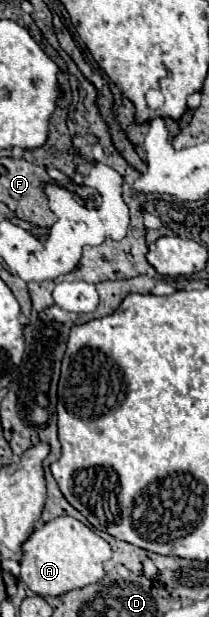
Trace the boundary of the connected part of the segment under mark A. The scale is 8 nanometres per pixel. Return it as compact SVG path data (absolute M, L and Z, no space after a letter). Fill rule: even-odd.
M55 518L29 536L23 544L21 580L39 596L63 596L75 588L99 582L105 576L103 562L111 558L111 546L75 518Z

